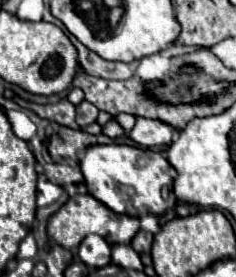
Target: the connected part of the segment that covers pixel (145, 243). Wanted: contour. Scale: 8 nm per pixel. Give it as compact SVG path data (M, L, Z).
M138 231L136 237L132 239L132 247L138 253L150 253L150 249L152 249L152 233Z

